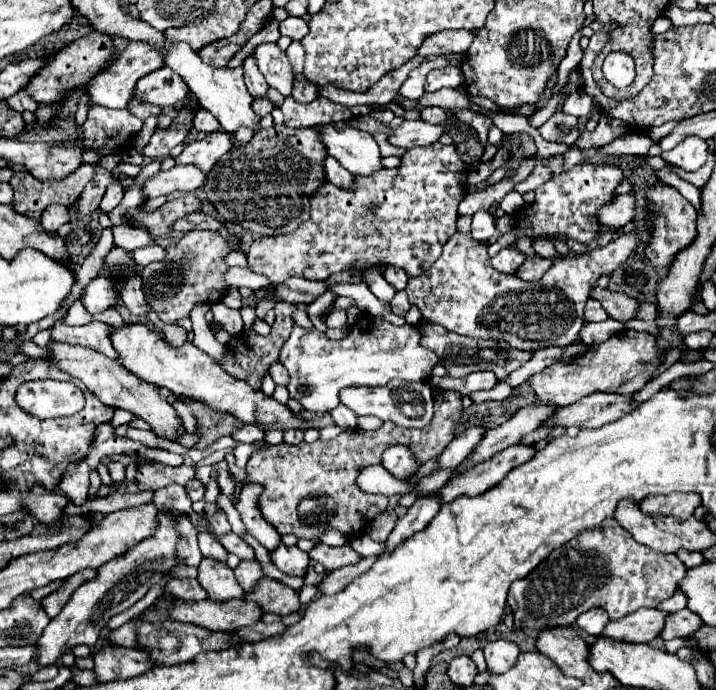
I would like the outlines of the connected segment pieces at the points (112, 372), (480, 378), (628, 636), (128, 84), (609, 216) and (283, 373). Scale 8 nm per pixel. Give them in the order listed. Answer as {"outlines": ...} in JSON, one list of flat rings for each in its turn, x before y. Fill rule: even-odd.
{"outlines":[[[51,340,47,344,47,362,67,374,71,374,73,378,79,378,93,396,99,398,99,402,107,404,107,406,115,406,115,408,123,408,129,410,133,414,137,414,139,418,147,420,151,424,151,428,161,436,161,438,169,438,173,440,179,434,181,428,181,418,177,416,175,408,161,396,159,388,155,384,143,382,141,378,137,378,135,374,131,374,125,366,121,366,121,362,111,360,95,350,87,350,83,346,71,346,71,344,63,344,57,340]],[[485,370,485,372,473,372,473,374,465,376,465,378,451,378,451,376,447,376,447,378,435,378,433,376,429,380,429,384,437,386,441,390,443,388,445,390,455,390,455,392,459,392,463,396,469,396,469,394,473,394,477,390,489,390,489,388,493,388,497,384,497,378,489,370]],[[643,608,643,610,637,610,635,614,629,614,627,618,611,620,607,624,607,630,603,630,603,636,607,636,607,638,611,636,611,638,623,640,623,642,649,644,651,640,661,636,667,616,669,616,669,612,657,610,657,608]],[[131,42,127,46,127,50,121,54,121,58,103,74,95,76,89,86,87,92,91,94,91,104,101,104,107,108,125,108,129,98,131,98,131,88,135,86,135,82,143,76,147,76,153,70,159,70,165,66,165,58,163,52,159,48,155,48,149,42]],[[627,192,611,200,607,206,599,208,599,224,609,228,621,228,625,226,635,212,635,192]],[[275,362,275,364,269,368,269,374,271,374,271,378,275,380,275,384,283,384,283,386,289,384,289,374,287,374,287,370,285,370,279,362]]]}

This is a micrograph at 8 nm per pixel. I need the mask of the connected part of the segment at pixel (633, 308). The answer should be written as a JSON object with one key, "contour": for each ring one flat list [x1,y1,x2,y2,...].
{"contour":[[599,286,593,290,591,298,599,300,601,306,607,310,607,314,619,322,629,322,635,318,637,310,639,310,639,300,621,294,621,292,609,292,609,290,601,290]]}

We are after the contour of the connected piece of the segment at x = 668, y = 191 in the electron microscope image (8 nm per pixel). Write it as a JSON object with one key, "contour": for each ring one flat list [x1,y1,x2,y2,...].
{"contour":[[667,184,653,186,647,192,647,200,649,200,649,208,657,208,657,214,651,220,653,234,645,248,645,254,653,266,669,268,673,264,675,256,697,238,697,210,675,188,671,188]]}

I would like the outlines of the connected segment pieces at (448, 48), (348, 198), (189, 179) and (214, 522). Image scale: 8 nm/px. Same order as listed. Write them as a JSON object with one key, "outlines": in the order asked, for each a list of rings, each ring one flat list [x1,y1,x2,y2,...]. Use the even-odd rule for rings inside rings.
{"outlines":[[[453,30,453,32,439,32,429,36,427,42,423,42,419,54,443,54,443,52,455,52,465,54,471,46,471,40,475,40,473,30]],[[456,145,425,146,407,150,401,158,401,166,395,170,383,170,383,174,371,174,371,178,357,178,351,190,325,182,311,196,311,218,303,222,299,230,283,236,265,236,251,244,247,254,249,268,267,276,275,286,291,276,327,280,331,274,349,270,351,266,371,266,375,262,387,262,403,268,409,276,419,276,439,258,447,238,457,232,457,204,463,200,467,184,467,174,463,174,463,170]],[[175,164,171,170,161,170,157,176,149,178,143,186,145,198,155,198,163,194,171,194,175,190,179,192,195,192,205,184,207,176,199,166,191,164]],[[207,504,205,512,209,512,209,516,211,516,211,530,215,534,227,534,231,530,231,524,227,522,225,512,219,512,215,504]]]}

